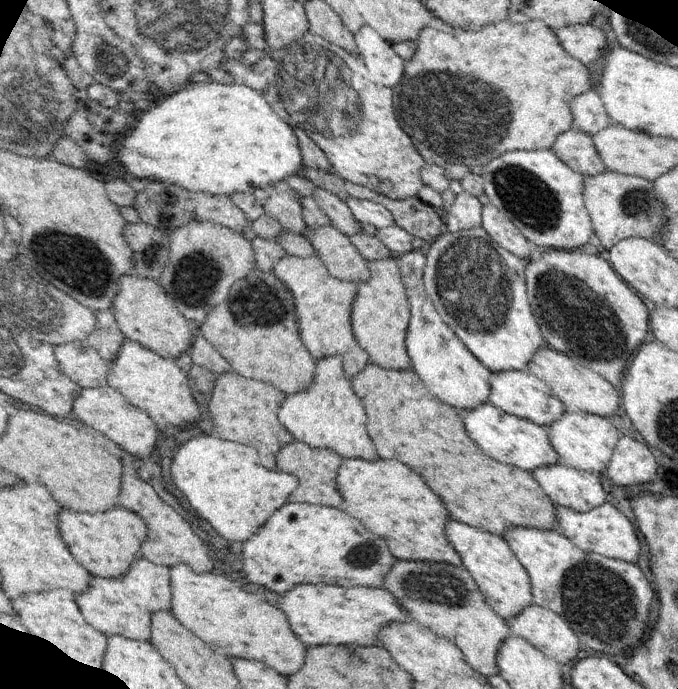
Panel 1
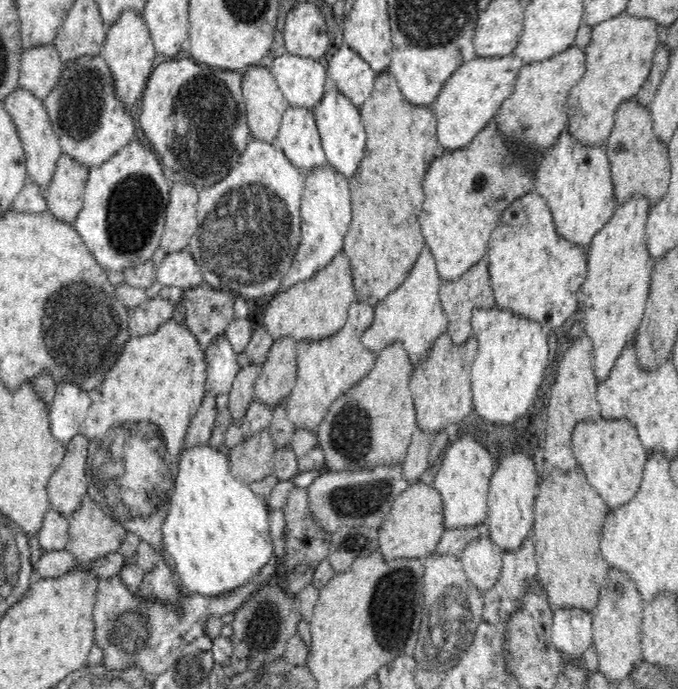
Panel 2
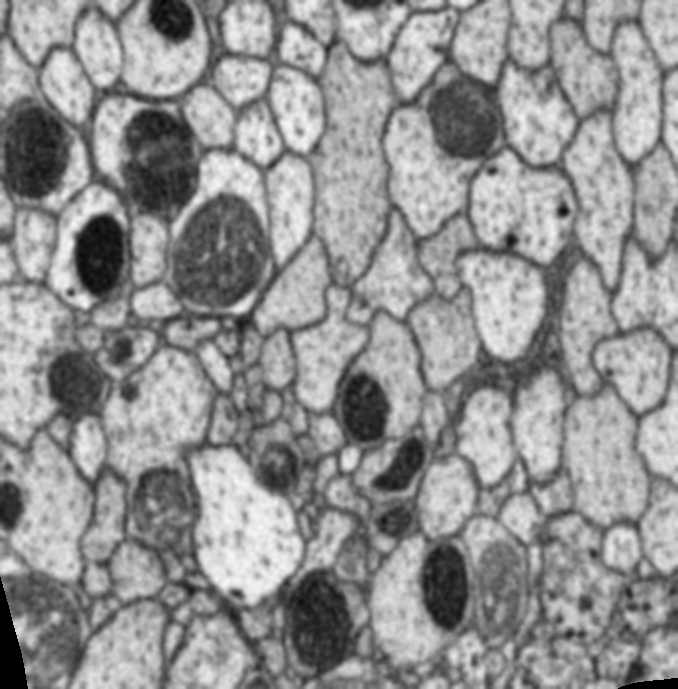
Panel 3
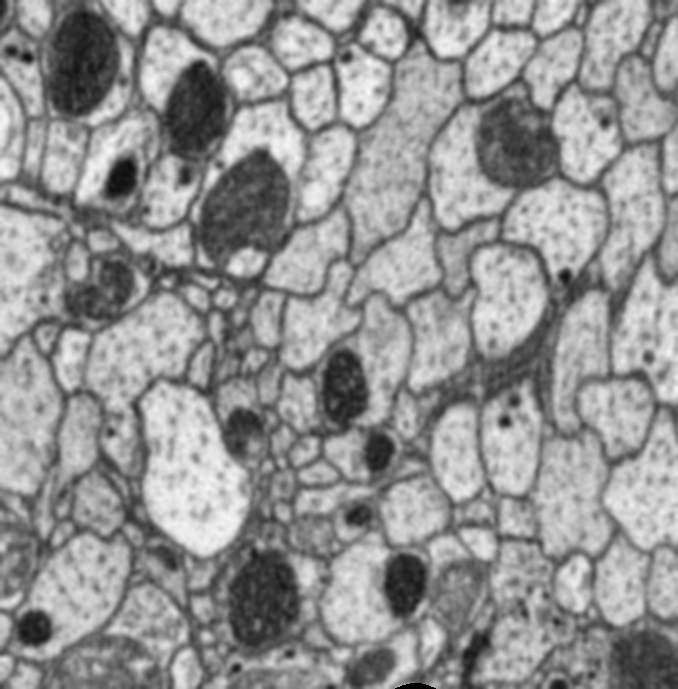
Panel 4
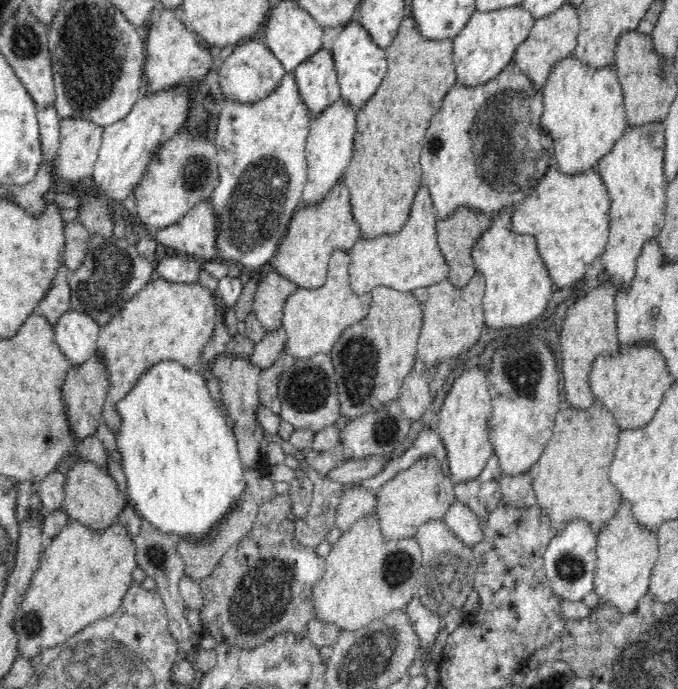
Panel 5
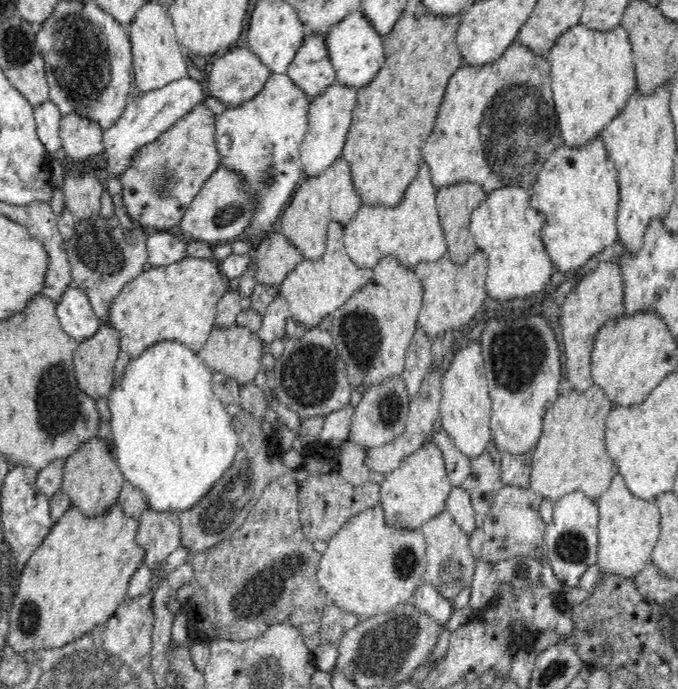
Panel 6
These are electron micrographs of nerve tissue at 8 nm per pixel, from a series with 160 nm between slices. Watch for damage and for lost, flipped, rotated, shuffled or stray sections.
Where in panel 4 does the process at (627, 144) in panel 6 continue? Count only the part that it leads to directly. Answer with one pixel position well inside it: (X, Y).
(638, 205)

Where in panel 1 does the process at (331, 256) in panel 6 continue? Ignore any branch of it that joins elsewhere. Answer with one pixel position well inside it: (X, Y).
(323, 311)

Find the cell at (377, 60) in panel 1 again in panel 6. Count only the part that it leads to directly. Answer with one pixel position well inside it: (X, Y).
(77, 319)

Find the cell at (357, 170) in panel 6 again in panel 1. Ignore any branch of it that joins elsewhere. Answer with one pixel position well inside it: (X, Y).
(483, 494)

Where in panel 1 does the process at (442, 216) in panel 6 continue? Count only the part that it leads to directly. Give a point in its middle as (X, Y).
(318, 470)

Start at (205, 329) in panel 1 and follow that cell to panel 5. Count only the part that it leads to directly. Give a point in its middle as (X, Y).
(372, 358)

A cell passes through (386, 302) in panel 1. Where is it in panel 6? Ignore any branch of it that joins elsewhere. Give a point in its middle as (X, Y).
(325, 198)

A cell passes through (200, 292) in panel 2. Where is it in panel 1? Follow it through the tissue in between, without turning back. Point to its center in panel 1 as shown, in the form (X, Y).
(420, 219)

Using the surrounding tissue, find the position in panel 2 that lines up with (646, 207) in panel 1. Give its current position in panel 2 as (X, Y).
(76, 118)

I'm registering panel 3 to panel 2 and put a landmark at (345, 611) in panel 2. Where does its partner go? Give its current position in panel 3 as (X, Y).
(398, 609)

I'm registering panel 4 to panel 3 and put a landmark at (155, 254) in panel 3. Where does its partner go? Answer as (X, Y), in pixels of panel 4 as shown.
(174, 211)

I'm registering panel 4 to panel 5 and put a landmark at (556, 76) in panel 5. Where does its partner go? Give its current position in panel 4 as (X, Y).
(560, 79)

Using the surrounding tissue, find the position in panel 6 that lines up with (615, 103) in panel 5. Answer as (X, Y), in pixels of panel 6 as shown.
(621, 94)

